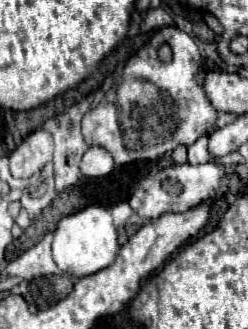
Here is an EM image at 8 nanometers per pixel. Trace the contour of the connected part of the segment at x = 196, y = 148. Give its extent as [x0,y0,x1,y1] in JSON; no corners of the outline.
[188,137,210,165]

